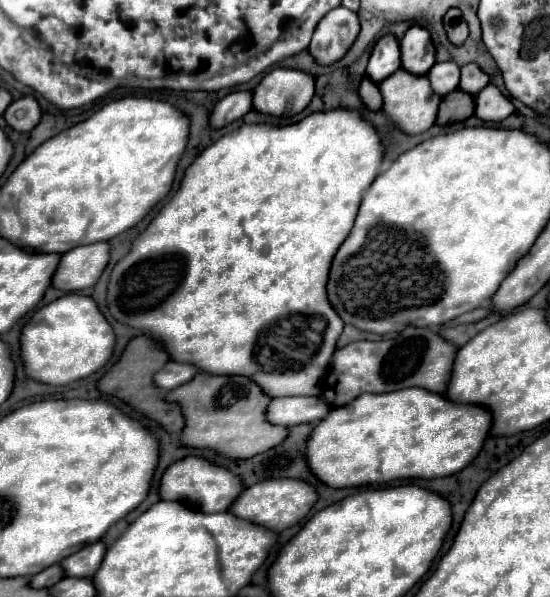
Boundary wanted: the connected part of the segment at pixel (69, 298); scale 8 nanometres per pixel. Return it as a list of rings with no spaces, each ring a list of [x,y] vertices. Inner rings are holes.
[[[67,294],[37,310],[23,326],[19,340],[25,374],[43,384],[65,386],[97,372],[107,364],[113,352],[115,334],[89,296]]]

